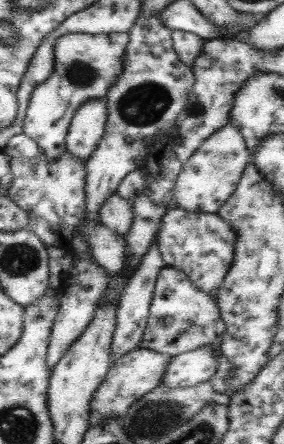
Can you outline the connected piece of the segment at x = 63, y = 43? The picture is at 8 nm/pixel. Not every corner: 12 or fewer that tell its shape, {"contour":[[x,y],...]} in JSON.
{"contour":[[68,33],[22,131],[64,152],[76,110],[120,78],[129,33]]}

